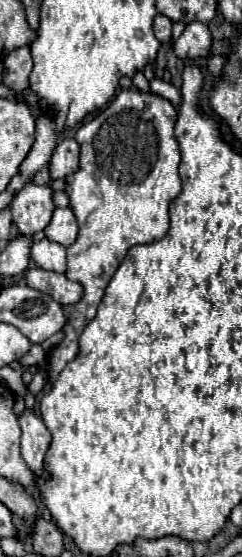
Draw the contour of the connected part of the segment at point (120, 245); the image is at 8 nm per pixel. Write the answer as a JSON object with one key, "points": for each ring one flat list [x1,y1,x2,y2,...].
{"points":[[122,89,94,119,82,123,76,131,80,143,80,167,76,173,64,177,70,209,80,223,80,233,74,245,68,247,66,277,84,287,78,303,66,305,66,323,62,327,64,339,46,353,46,389,58,379,66,363,78,355,78,337,94,319,104,289,122,263,128,249,138,243,152,243,166,235,170,227,168,207,180,193,178,177,180,147,174,135,176,107,154,93,138,89]]}

